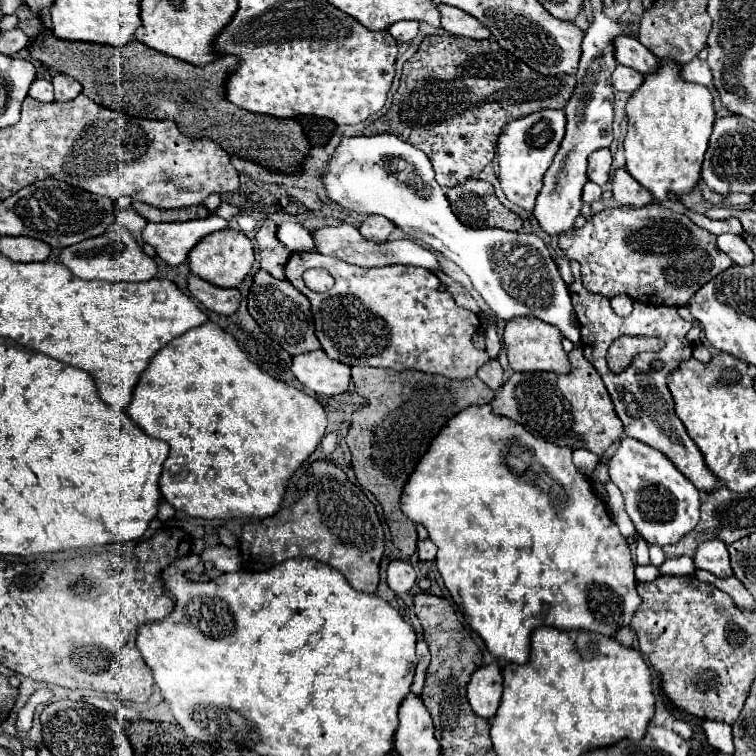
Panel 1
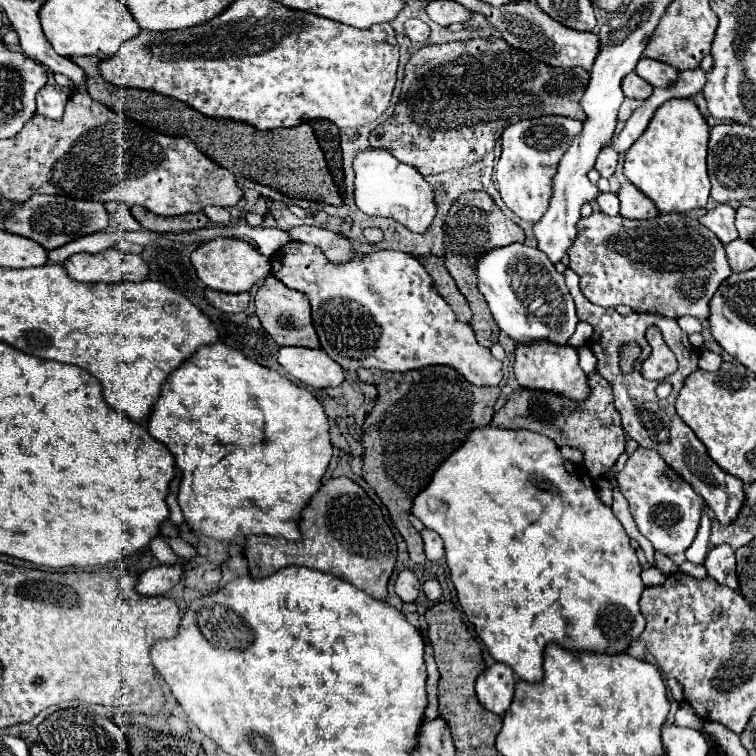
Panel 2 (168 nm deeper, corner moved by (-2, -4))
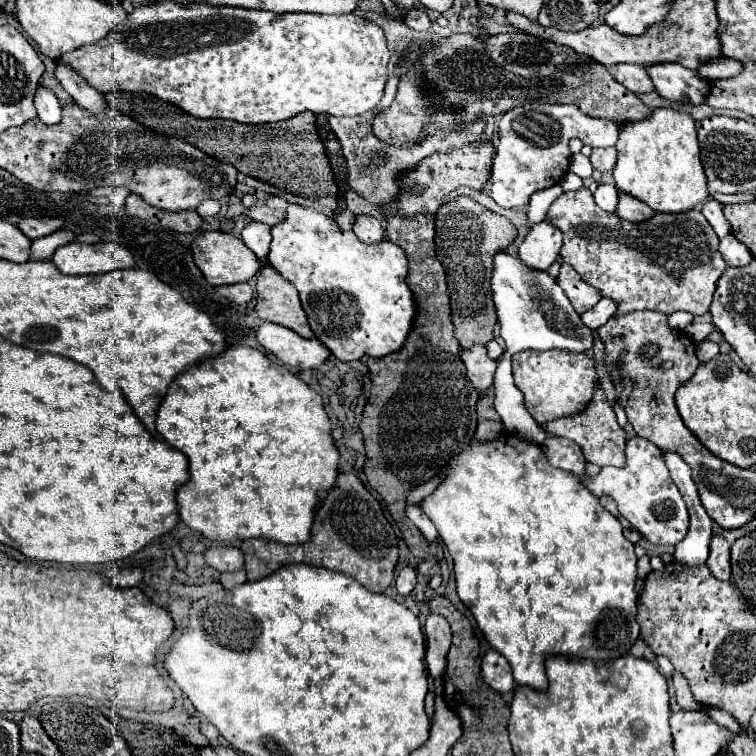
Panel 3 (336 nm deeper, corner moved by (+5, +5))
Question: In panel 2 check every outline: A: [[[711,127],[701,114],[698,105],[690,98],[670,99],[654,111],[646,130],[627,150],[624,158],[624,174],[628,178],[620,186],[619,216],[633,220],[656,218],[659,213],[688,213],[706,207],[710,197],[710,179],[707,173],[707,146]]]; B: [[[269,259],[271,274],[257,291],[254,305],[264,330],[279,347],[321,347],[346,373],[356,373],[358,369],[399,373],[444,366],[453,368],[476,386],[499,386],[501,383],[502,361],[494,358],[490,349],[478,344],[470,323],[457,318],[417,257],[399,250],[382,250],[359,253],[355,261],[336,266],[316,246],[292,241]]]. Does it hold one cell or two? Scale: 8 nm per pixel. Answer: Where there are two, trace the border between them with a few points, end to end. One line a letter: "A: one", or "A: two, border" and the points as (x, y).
A: two, border (628, 181), (638, 188), (659, 212)
B: two, border (271, 273), (307, 298), (313, 328), (321, 346)

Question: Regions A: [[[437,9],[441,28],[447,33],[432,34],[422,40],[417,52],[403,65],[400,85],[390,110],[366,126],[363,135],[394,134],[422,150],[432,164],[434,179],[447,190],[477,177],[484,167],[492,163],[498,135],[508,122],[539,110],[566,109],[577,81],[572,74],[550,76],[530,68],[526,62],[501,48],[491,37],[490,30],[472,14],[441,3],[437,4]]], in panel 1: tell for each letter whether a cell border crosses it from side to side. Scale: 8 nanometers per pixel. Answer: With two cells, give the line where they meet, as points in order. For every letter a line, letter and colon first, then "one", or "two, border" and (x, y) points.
A: two, border (447, 33), (477, 39), (490, 37)

